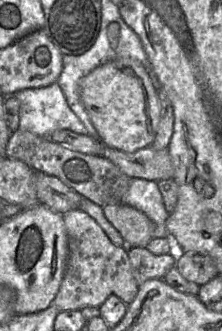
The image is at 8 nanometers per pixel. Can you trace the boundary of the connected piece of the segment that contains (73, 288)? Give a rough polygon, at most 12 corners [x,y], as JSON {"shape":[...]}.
{"shape":[[81,209],[63,214],[68,258],[53,305],[129,305],[129,248]]}

